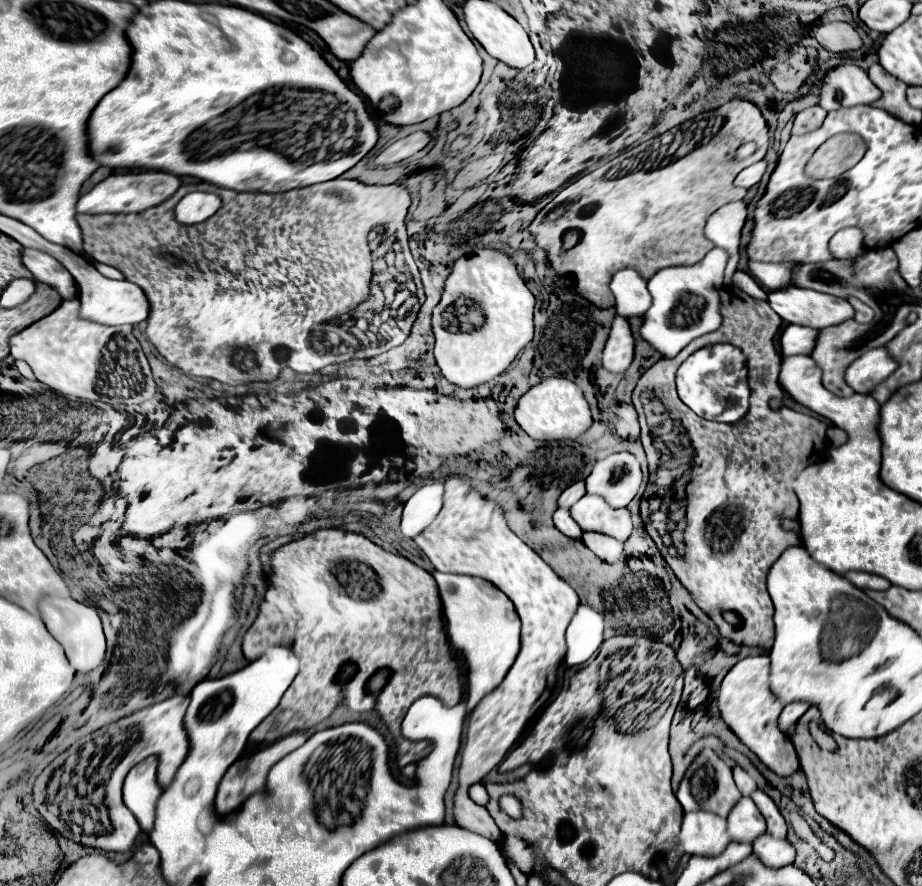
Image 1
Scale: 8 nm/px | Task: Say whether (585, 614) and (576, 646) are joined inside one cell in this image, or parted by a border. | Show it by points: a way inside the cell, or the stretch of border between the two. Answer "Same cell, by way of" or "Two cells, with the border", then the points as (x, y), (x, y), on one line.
Same cell, by way of (585, 630)

